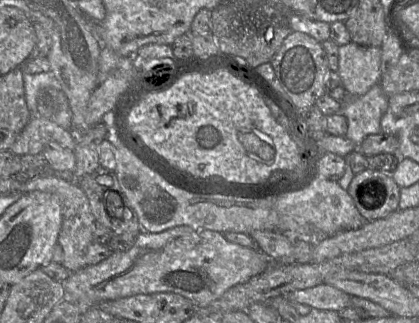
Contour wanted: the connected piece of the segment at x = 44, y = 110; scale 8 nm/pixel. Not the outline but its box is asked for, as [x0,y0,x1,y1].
[37,88,72,130]

